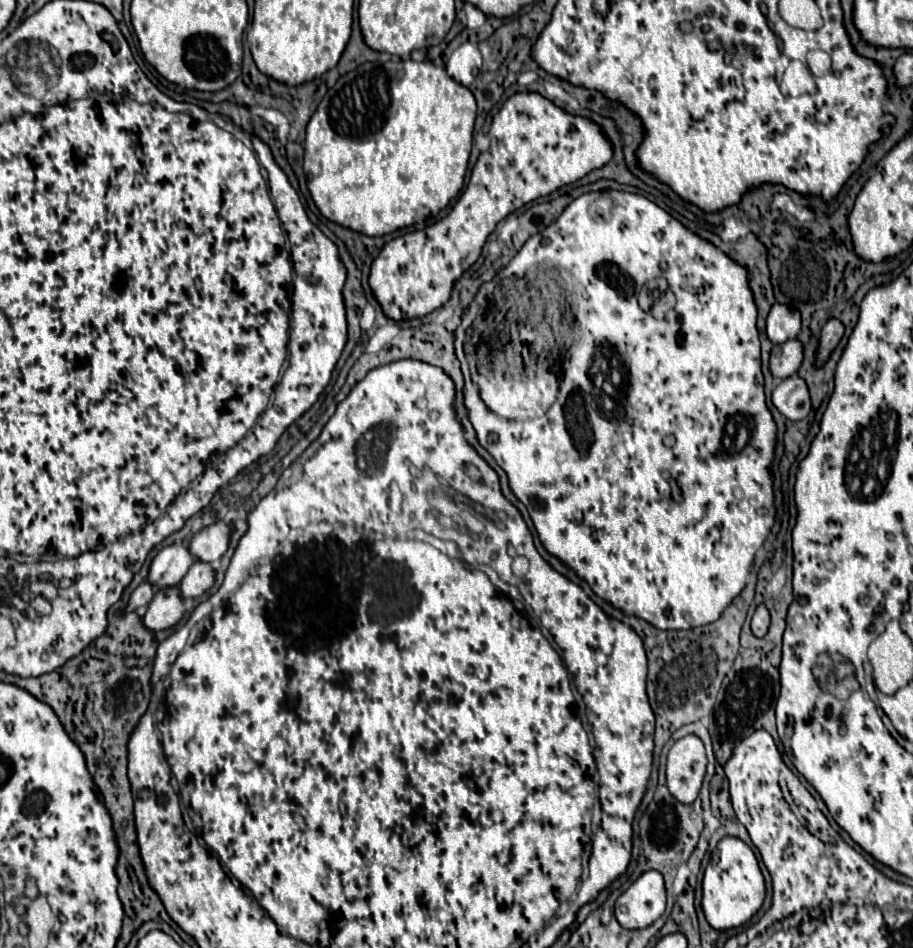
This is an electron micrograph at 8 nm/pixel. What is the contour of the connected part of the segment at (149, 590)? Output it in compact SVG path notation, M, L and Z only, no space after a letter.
M144 581L144 583L142 583L140 587L136 587L136 591L130 595L130 601L128 601L128 605L126 605L126 611L132 613L132 611L138 611L140 607L146 607L146 605L150 603L152 595L154 595L154 587Z

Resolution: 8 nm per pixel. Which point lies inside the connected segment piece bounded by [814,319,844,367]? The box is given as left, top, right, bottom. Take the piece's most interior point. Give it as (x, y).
(833, 330)

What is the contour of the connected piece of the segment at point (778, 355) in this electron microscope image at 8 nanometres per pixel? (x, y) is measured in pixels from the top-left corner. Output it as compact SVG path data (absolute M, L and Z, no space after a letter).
M786 341L784 345L772 347L770 355L770 373L778 379L786 379L798 371L802 363L802 345L800 341Z

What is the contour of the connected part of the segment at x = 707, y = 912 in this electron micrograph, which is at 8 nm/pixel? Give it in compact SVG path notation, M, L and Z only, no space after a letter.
M724 837L722 845L718 843L718 847L712 851L710 863L704 871L702 891L704 891L702 911L712 929L726 931L750 921L750 917L756 915L756 911L762 907L764 895L766 895L764 877L760 873L754 851L738 837Z

